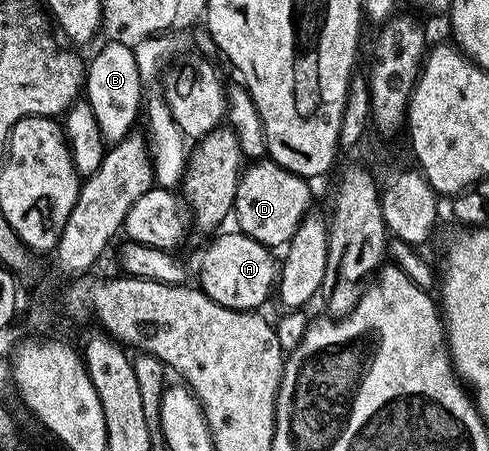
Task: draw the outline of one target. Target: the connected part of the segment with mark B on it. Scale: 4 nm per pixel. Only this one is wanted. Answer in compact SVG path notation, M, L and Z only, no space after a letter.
M109 40L87 64L84 73L84 97L92 107L101 135L108 143L115 143L131 134L132 125L139 120L144 101L144 84L139 77L133 48L122 42Z

